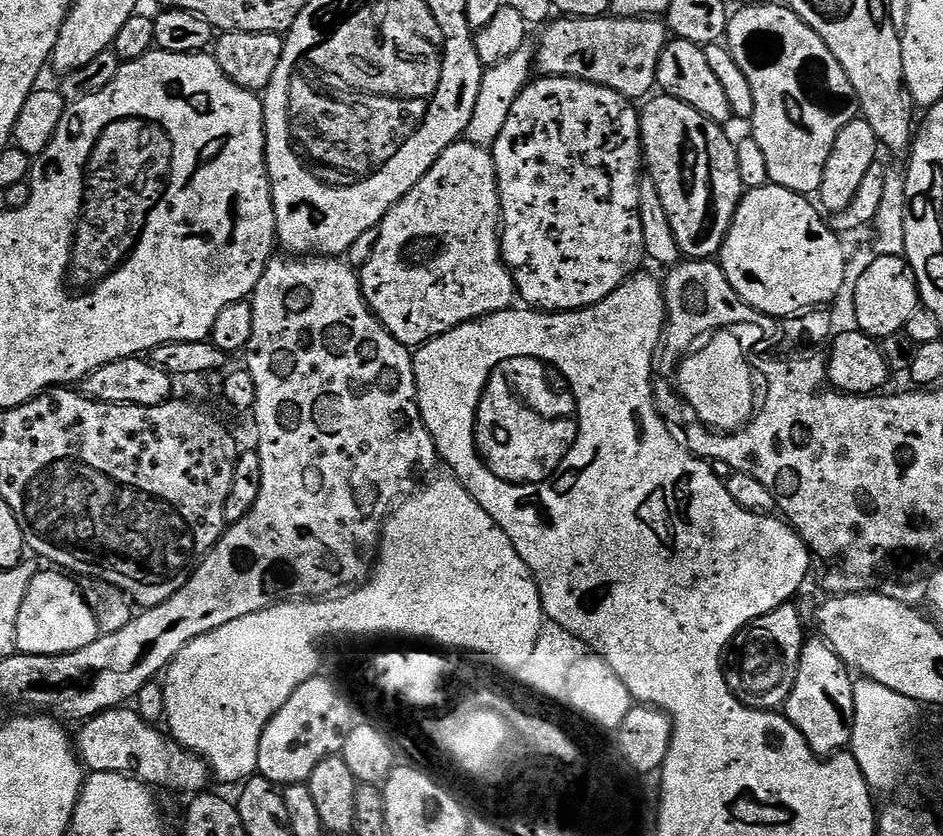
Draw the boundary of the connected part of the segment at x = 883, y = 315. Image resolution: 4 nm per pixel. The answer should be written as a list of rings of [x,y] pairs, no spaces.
[[[877,255],[873,259],[856,280],[856,289],[852,292],[852,312],[856,315],[855,327],[879,342],[890,334],[907,329],[910,318],[921,307],[920,288],[916,285],[914,270],[903,255]]]

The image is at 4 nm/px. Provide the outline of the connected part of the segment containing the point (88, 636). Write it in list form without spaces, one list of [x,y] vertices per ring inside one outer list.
[[[37,571],[26,598],[22,598],[22,610],[18,610],[16,652],[26,656],[61,656],[82,650],[82,646],[90,646],[101,636],[95,611],[87,604],[81,585],[76,585],[77,581],[63,571],[48,571],[52,572]]]

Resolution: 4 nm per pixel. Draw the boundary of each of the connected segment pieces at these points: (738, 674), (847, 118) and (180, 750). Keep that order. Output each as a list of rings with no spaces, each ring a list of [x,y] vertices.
[[[792,602],[783,604],[770,610],[770,614],[762,614],[757,620],[752,620],[726,649],[728,685],[746,706],[780,710],[790,698],[790,690],[794,690],[798,662],[806,639],[804,620],[794,605]]]
[[[761,2],[737,7],[728,21],[726,46],[750,81],[750,90],[754,90],[750,136],[758,142],[766,157],[769,181],[800,196],[811,197],[819,193],[822,186],[822,170],[826,170],[826,158],[830,158],[830,150],[834,150],[834,138],[838,138],[842,126],[857,119],[858,105],[854,86],[850,86],[850,78],[846,78],[846,70],[838,66],[838,58],[830,54],[830,46],[826,46],[820,35],[798,18],[796,12],[780,4]]]
[[[121,706],[118,708],[108,708],[105,712],[99,712],[91,720],[83,721],[79,725],[80,733],[75,733],[74,743],[77,753],[87,771],[93,772],[113,772],[123,776],[134,776],[141,780],[143,784],[160,788],[173,788],[176,792],[188,792],[187,794],[200,794],[205,791],[210,780],[210,769],[208,762],[201,758],[197,752],[190,752],[173,740],[167,731],[159,732],[156,728],[151,728],[132,706]]]

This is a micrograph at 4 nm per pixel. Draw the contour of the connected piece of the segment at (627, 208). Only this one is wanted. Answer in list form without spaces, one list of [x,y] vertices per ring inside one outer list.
[[[541,75],[528,83],[518,94],[514,106],[510,106],[510,118],[506,118],[506,126],[502,126],[502,134],[498,134],[496,141],[490,145],[490,151],[494,158],[494,170],[500,195],[502,225],[500,257],[504,259],[504,264],[512,273],[519,299],[527,307],[541,312],[575,312],[577,308],[589,308],[592,304],[605,300],[623,280],[627,280],[643,265],[640,263],[645,263],[642,218],[640,217],[640,177],[642,175],[640,114],[628,97],[606,86],[598,86],[585,80]]]

